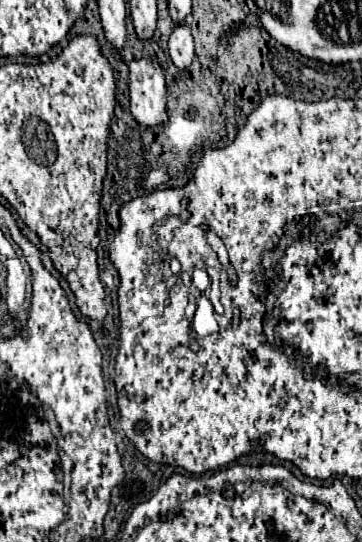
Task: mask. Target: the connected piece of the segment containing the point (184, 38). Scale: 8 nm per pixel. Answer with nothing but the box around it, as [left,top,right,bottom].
[169,24,195,70]

